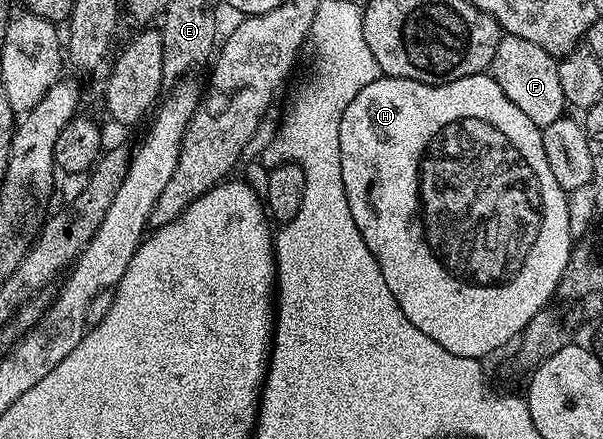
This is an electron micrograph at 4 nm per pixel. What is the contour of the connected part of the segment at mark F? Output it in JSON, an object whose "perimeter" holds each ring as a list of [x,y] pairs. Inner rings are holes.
{"perimeter":[[[501,35],[498,49],[495,50],[488,68],[510,102],[514,102],[514,106],[537,127],[543,128],[565,115],[564,108],[566,109],[568,103],[558,77],[559,61],[543,50],[542,46],[516,35]]]}

